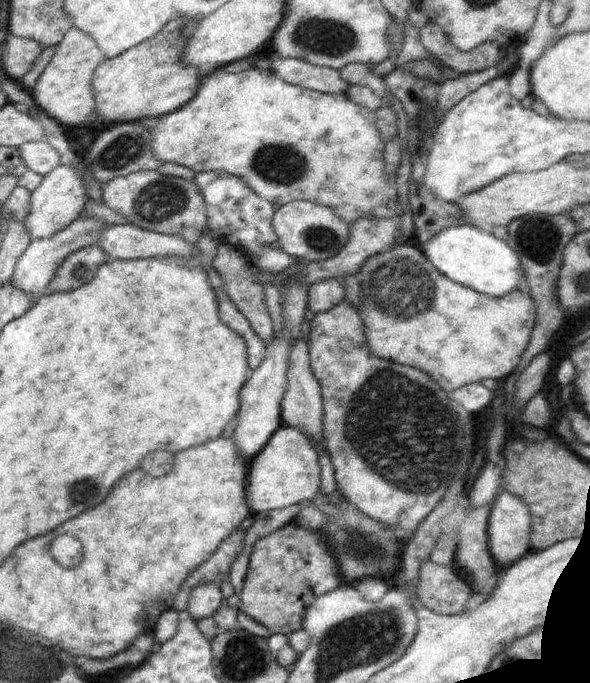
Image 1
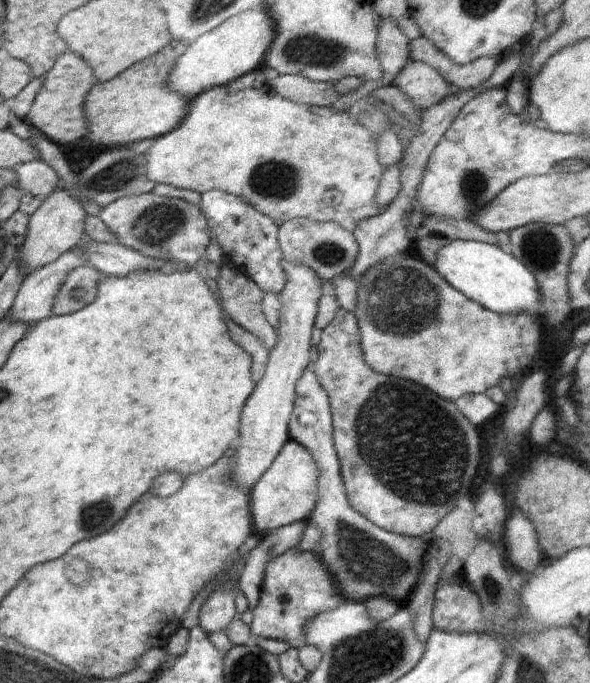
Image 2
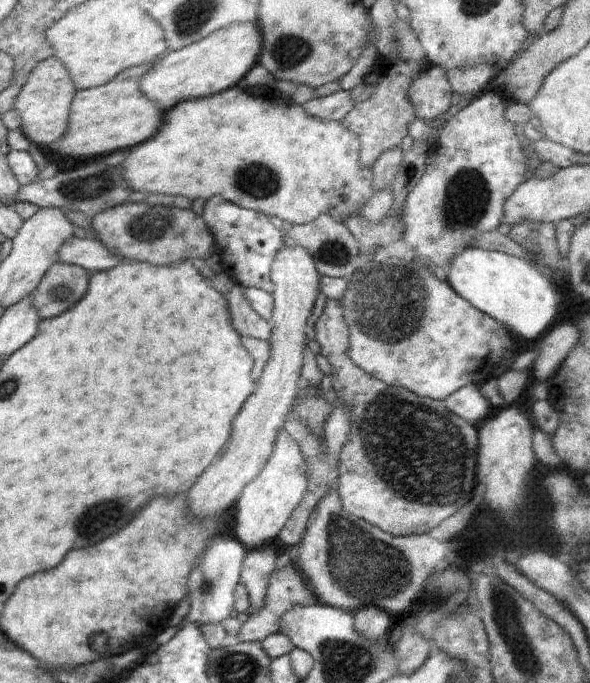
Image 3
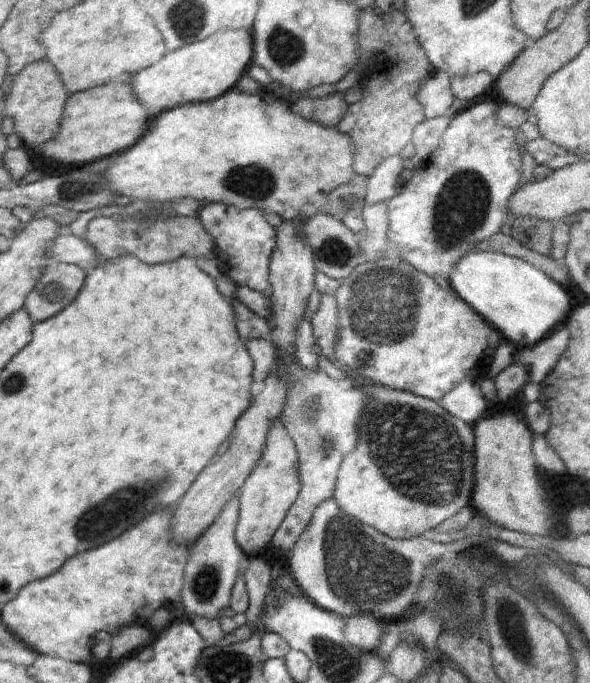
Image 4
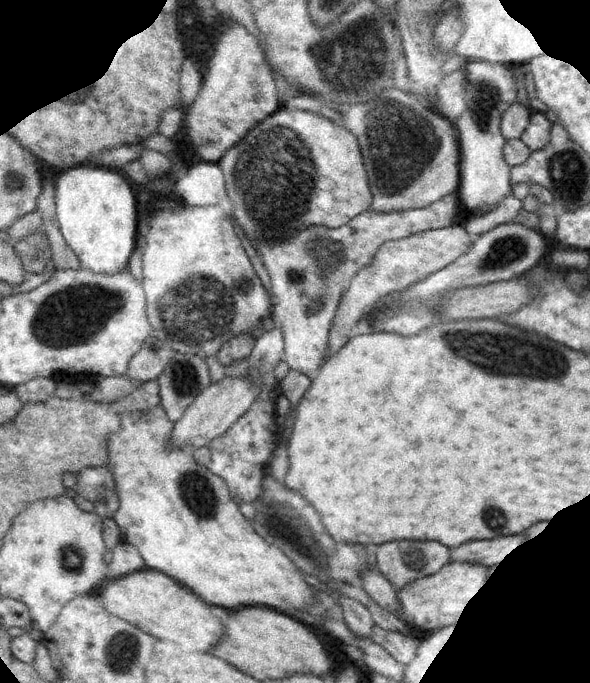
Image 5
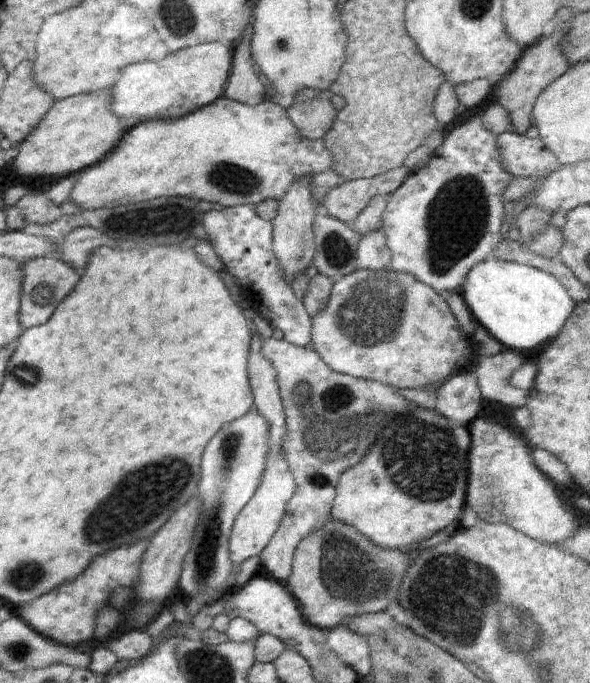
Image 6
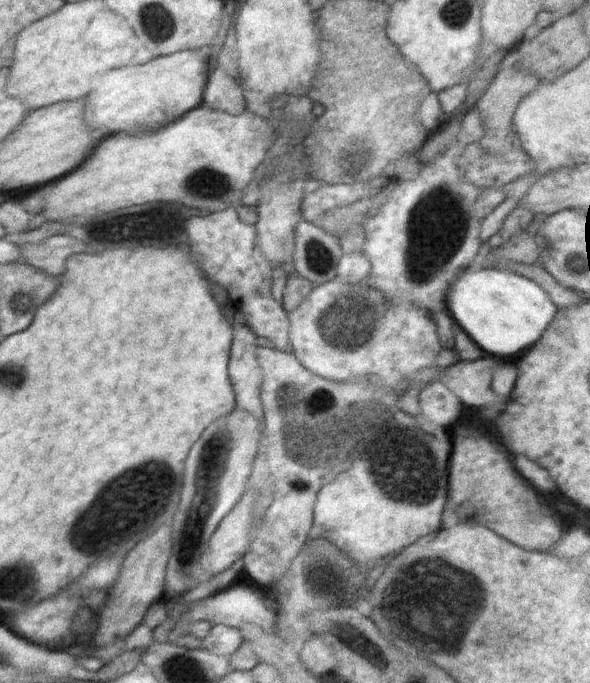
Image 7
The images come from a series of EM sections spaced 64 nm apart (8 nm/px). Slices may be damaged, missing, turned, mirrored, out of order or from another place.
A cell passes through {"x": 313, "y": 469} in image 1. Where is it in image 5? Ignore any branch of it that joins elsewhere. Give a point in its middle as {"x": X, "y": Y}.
{"x": 398, "y": 264}

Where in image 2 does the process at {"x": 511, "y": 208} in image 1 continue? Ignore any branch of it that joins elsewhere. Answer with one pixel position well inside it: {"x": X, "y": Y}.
{"x": 552, "y": 200}

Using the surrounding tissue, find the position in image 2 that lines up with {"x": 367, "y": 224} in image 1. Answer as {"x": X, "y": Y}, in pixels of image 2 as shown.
{"x": 370, "y": 237}

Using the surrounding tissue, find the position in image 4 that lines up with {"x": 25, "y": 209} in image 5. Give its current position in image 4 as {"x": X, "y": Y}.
{"x": 569, "y": 253}

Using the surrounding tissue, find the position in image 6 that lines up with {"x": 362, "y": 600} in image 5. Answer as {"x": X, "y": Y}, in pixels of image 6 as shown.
{"x": 53, "y": 227}

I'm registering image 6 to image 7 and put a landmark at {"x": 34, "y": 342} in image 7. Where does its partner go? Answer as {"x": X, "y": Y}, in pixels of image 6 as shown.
{"x": 53, "y": 335}

